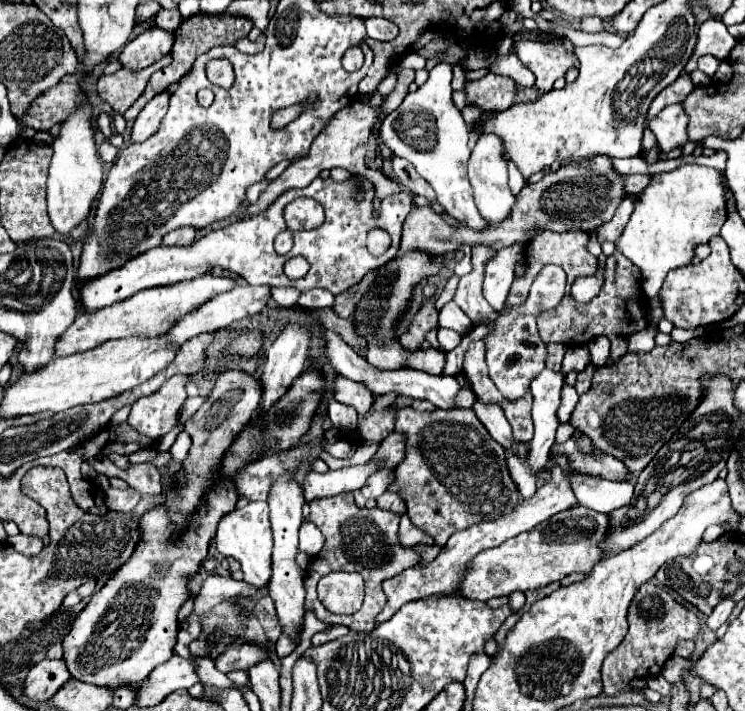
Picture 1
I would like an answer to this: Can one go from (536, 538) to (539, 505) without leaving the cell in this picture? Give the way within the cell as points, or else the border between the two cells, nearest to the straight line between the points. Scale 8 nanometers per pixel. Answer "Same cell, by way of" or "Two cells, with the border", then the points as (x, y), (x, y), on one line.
Two cells, with the border (509, 540), (521, 533), (530, 531), (533, 527), (553, 517), (553, 515), (558, 515), (561, 511), (566, 511), (567, 509)

